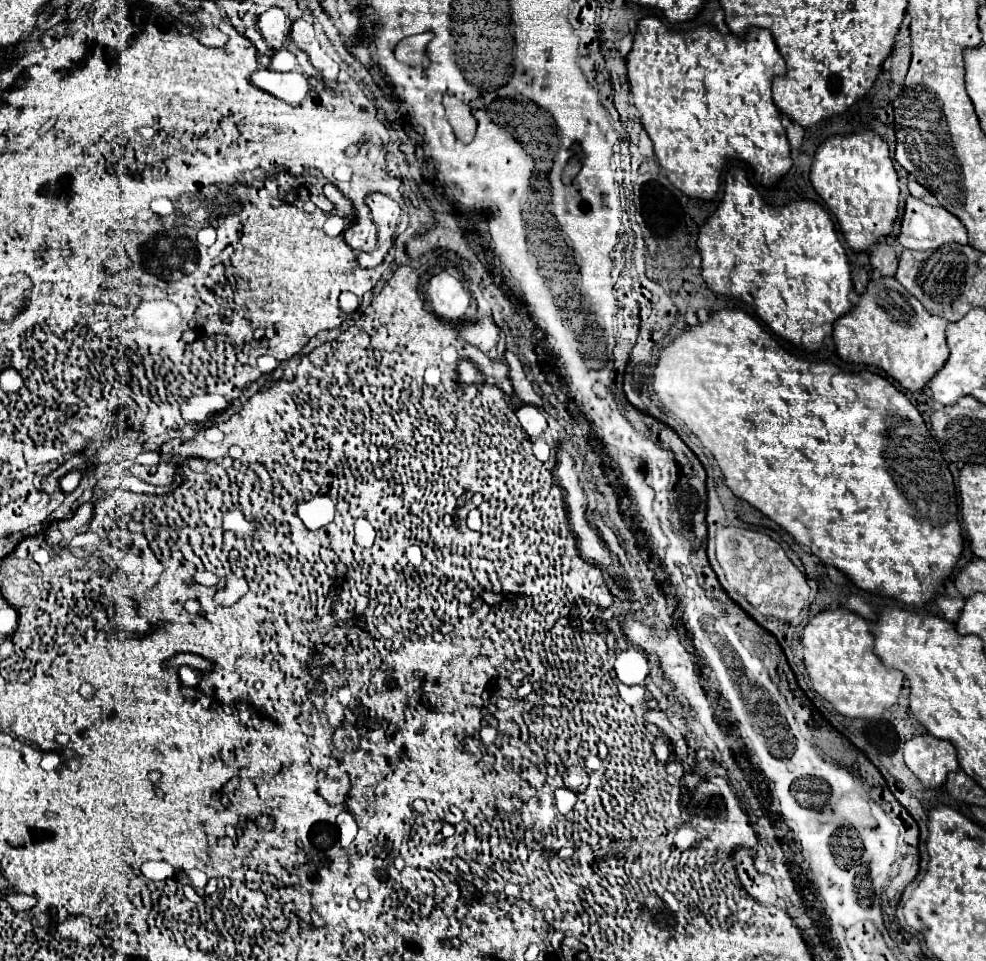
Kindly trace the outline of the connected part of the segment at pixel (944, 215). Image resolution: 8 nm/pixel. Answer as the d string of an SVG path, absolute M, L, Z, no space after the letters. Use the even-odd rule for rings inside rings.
M913 196L907 198L899 244L911 250L939 248L949 242L967 244L965 226L941 206L929 206Z

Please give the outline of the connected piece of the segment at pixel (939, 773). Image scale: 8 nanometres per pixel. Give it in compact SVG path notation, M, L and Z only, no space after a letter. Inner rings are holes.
M931 734L915 736L905 742L905 764L923 786L935 788L947 780L949 772L959 770L955 746Z

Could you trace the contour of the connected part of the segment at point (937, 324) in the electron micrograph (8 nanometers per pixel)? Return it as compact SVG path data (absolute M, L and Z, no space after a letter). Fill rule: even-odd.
M895 278L871 280L859 304L833 326L837 352L847 364L865 364L883 370L909 392L925 392L927 382L949 358L945 342L947 320L931 316Z

